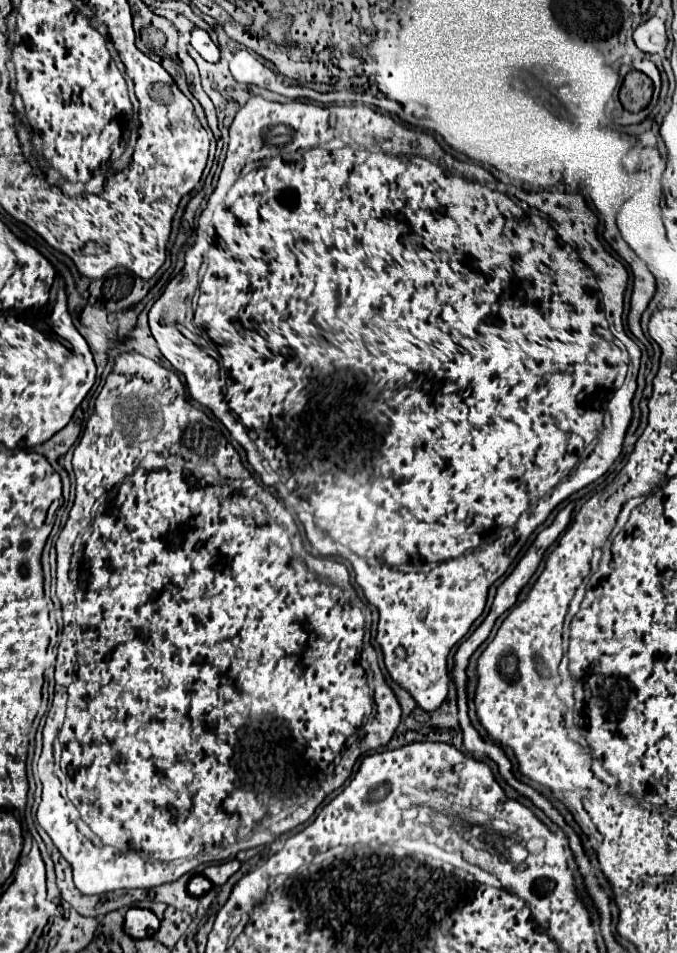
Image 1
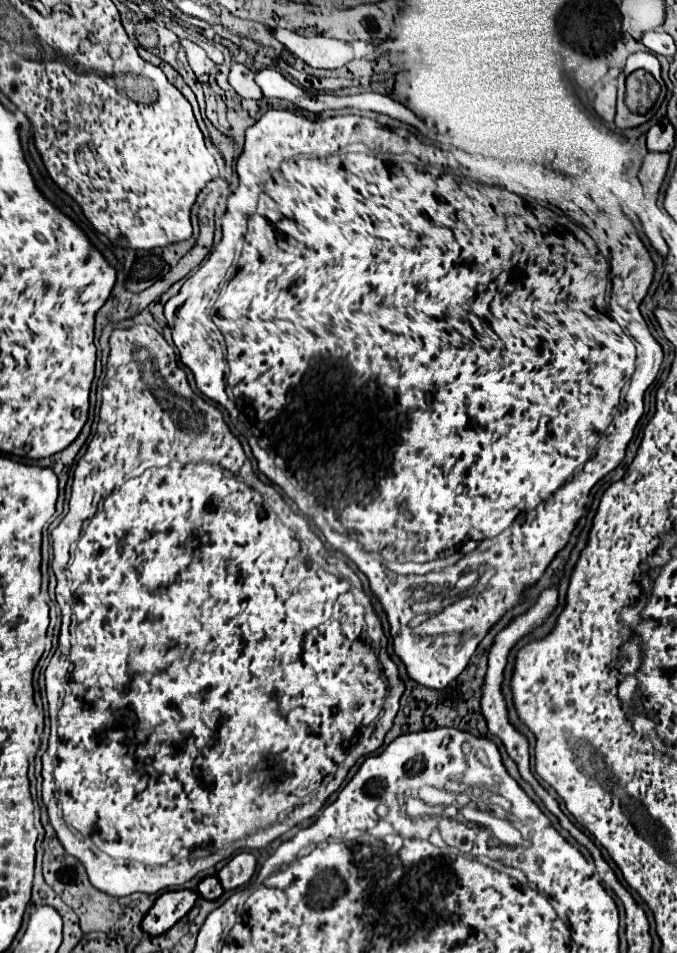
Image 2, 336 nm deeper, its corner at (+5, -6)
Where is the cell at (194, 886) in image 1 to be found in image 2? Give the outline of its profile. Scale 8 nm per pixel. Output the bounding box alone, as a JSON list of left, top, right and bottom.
[198,877,224,899]

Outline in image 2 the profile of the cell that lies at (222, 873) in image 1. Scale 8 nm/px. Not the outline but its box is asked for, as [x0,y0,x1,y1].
[218,853,256,889]

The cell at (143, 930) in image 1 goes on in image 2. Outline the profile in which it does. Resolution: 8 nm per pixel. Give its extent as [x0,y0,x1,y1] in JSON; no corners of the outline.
[142,891,198,935]

